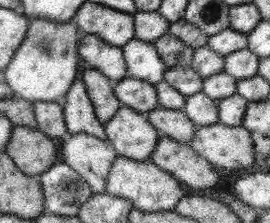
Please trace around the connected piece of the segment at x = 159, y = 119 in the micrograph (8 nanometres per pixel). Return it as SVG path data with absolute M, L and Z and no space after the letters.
M157 107L144 115L158 137L168 137L173 141L188 144L196 132L196 127L181 110Z

